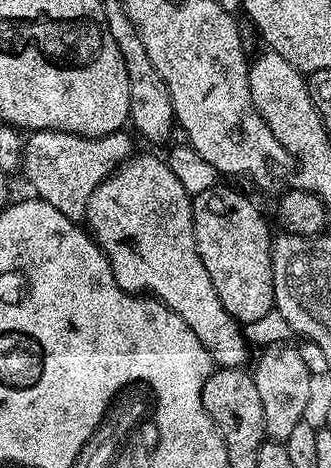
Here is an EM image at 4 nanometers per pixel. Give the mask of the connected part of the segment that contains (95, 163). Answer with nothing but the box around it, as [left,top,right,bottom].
[21,130,135,221]

